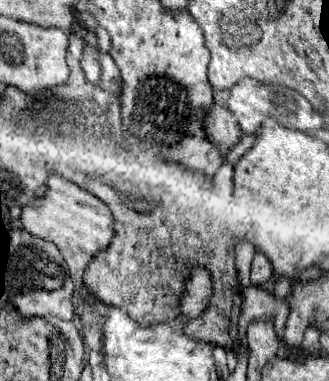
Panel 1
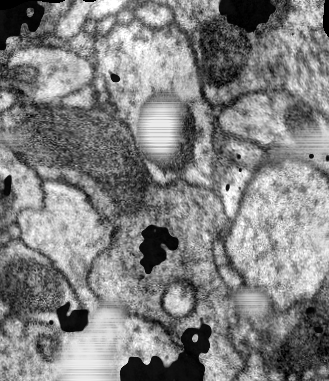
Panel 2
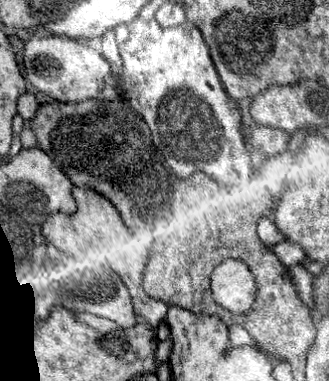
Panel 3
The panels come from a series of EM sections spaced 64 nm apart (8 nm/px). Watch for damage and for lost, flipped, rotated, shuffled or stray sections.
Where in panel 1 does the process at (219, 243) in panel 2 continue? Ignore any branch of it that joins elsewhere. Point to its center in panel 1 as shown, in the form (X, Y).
(244, 253)

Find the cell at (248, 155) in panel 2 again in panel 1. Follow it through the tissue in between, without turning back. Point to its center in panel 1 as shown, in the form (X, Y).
(222, 127)

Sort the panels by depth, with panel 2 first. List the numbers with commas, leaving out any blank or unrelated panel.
2, 3, 1

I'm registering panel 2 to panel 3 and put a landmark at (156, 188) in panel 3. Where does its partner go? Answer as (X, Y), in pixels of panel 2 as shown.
(134, 187)

